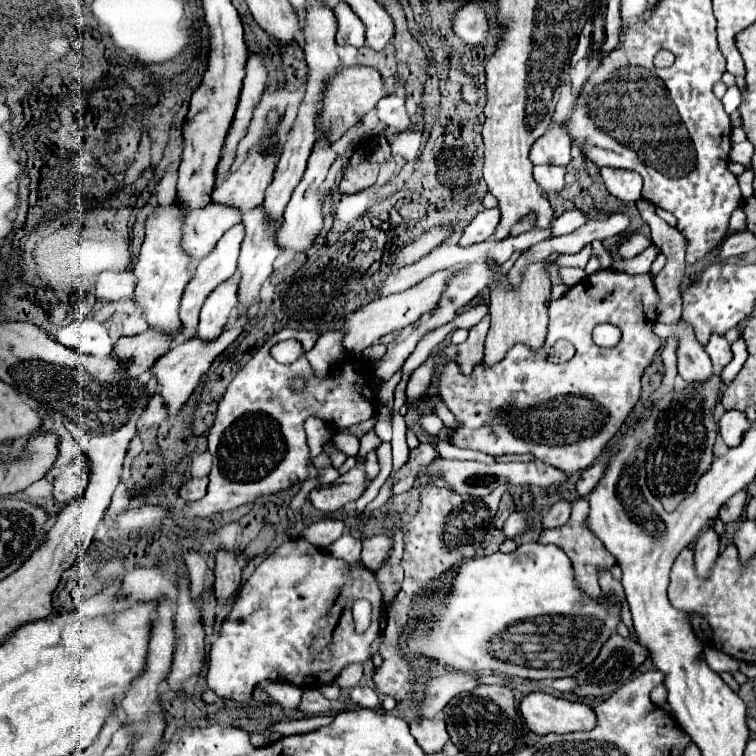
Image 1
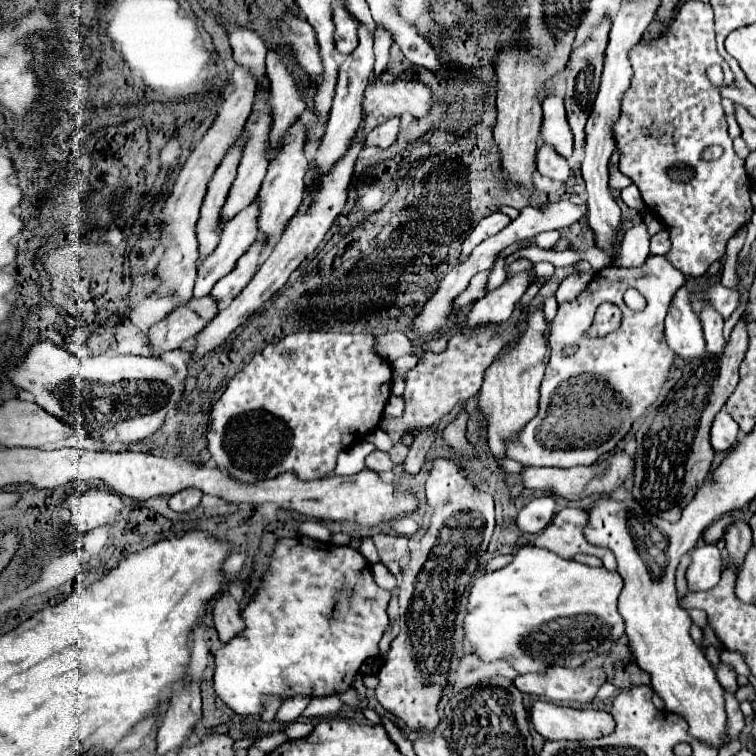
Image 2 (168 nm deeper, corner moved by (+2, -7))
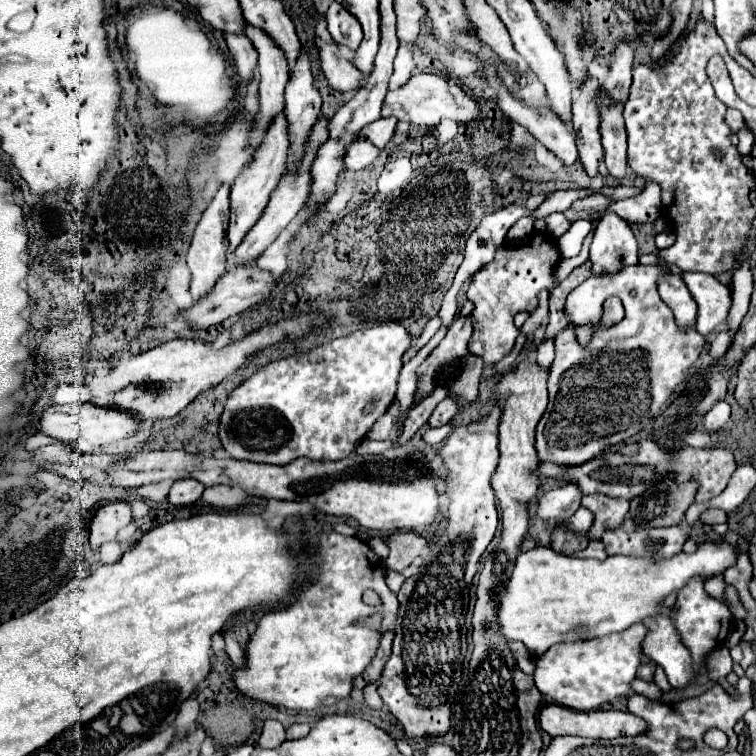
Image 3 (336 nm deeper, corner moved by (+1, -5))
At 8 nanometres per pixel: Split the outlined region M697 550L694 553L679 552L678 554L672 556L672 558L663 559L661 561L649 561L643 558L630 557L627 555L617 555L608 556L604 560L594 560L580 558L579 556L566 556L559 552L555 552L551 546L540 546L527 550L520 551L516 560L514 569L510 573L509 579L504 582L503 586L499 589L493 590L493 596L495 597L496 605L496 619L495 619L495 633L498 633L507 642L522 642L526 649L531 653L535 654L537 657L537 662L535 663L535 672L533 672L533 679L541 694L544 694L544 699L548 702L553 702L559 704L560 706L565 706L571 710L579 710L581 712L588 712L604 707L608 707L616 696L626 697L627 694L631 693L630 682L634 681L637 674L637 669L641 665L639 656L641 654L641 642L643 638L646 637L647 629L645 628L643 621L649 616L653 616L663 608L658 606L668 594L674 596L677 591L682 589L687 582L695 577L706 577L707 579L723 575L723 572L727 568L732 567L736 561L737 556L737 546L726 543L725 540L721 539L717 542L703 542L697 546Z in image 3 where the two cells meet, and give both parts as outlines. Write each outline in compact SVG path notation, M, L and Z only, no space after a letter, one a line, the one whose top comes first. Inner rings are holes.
M721 539L717 542L703 542L694 553L679 552L672 558L649 561L627 555L608 556L604 560L566 556L555 552L551 546L540 546L520 551L509 579L499 589L493 590L496 605L495 633L507 642L522 642L526 649L542 656L554 644L579 642L586 639L622 632L630 626L653 616L663 608L658 606L668 594L674 596L687 582L695 577L707 579L723 575L736 561L737 546Z
M643 623L630 626L622 632L603 638L586 639L579 642L554 644L546 653L537 657L533 679L544 699L571 710L588 712L608 707L616 696L626 697L631 693L630 682L634 681L641 665L641 642L647 629Z

